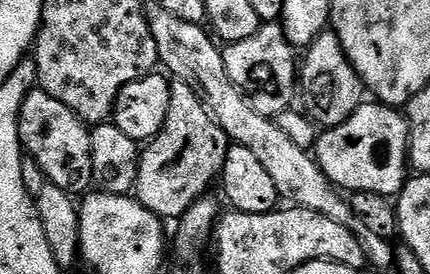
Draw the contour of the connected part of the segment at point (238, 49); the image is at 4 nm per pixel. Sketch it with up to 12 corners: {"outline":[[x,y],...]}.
{"outline":[[260,23],[222,49],[225,74],[257,114],[293,100],[297,56]]}

